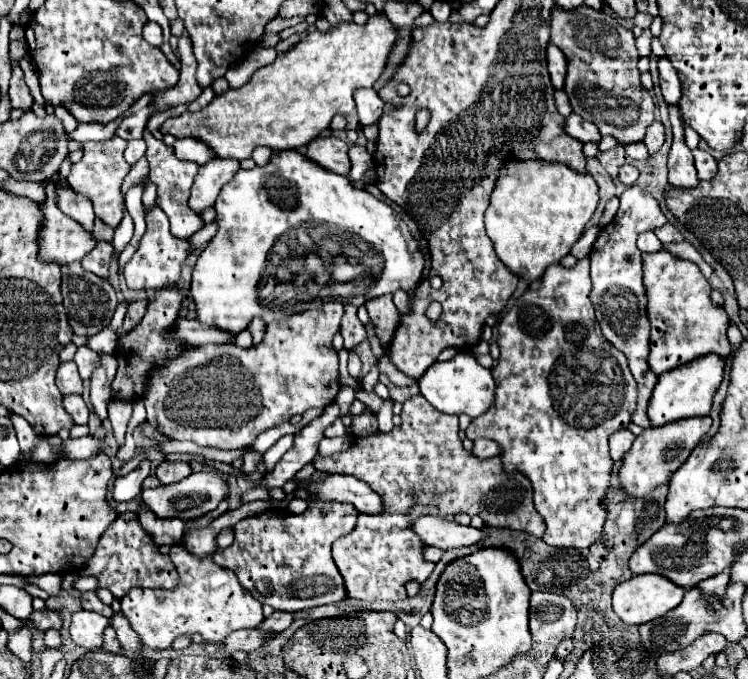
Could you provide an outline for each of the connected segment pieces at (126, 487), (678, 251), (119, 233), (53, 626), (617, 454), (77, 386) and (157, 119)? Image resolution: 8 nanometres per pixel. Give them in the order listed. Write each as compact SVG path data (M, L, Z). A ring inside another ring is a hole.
M142 460L138 468L134 468L130 474L116 478L114 482L114 494L112 498L118 502L132 500L142 492L142 480L150 474L150 460Z
M682 240L682 242L678 242L678 244L664 244L664 250L668 250L668 252L674 254L674 256L680 256L680 258L686 258L686 260L694 262L694 264L702 270L702 274L710 280L710 276L712 276L714 270L710 268L710 264L704 262L704 258L700 256L700 252L698 252L692 244L688 244L686 240Z
M124 210L124 220L114 230L114 256L112 258L118 258L120 256L120 252L128 246L132 234L134 234L134 222L132 222L128 210Z
M44 608L44 610L34 610L28 618L28 622L32 624L34 630L40 630L40 632L46 632L46 630L62 630L62 616L60 616L60 610L50 610L50 608Z
M620 428L620 432L614 432L610 436L610 456L612 460L622 460L622 456L630 450L632 442L634 442L634 434L628 428Z
M74 362L60 364L58 374L56 374L56 386L64 396L66 394L82 394L82 380L80 380L80 374L76 372Z
M180 104L172 109L165 110L160 112L160 114L154 114L150 120L148 120L148 130L156 136L156 138L162 138L162 132L160 132L160 124L168 118L178 116L187 110L188 105Z

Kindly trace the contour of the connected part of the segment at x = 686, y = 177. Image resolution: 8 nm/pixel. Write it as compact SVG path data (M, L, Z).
M668 106L670 110L670 124L674 132L674 142L670 148L670 158L668 158L668 182L678 188L694 188L698 184L696 168L694 168L694 158L692 150L686 146L684 140L684 120L680 116L678 106Z

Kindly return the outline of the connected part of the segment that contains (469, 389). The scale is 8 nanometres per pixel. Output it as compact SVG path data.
M458 350L458 354L452 360L432 364L418 380L418 384L420 384L420 394L438 412L444 414L468 414L470 418L476 418L484 414L494 400L494 378L490 370L480 366L476 356L466 350Z

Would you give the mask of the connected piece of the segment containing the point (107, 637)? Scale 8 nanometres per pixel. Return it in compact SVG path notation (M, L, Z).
M112 626L106 628L106 632L104 632L104 646L102 646L102 650L110 652L110 654L122 654L120 642L116 640L116 632L114 632Z

